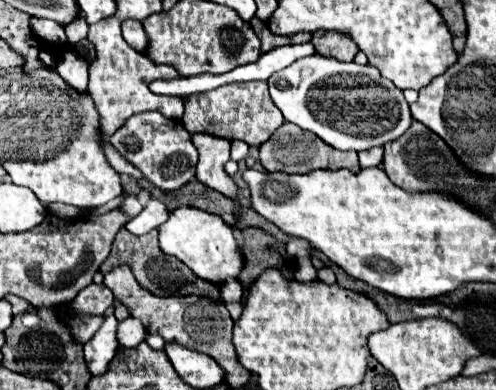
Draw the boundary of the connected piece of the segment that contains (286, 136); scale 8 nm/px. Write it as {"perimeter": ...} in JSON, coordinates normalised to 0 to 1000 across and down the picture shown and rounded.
{"perimeter":[[[575,313],[554,333],[554,344],[522,374],[522,415],[538,441],[579,441],[579,446],[615,446],[639,431],[651,436],[688,436],[704,431],[708,441],[720,441],[728,426],[720,415],[720,390],[688,390],[671,385],[667,374],[655,374],[647,354],[631,354],[631,344],[615,344],[603,323],[591,323]]]}

